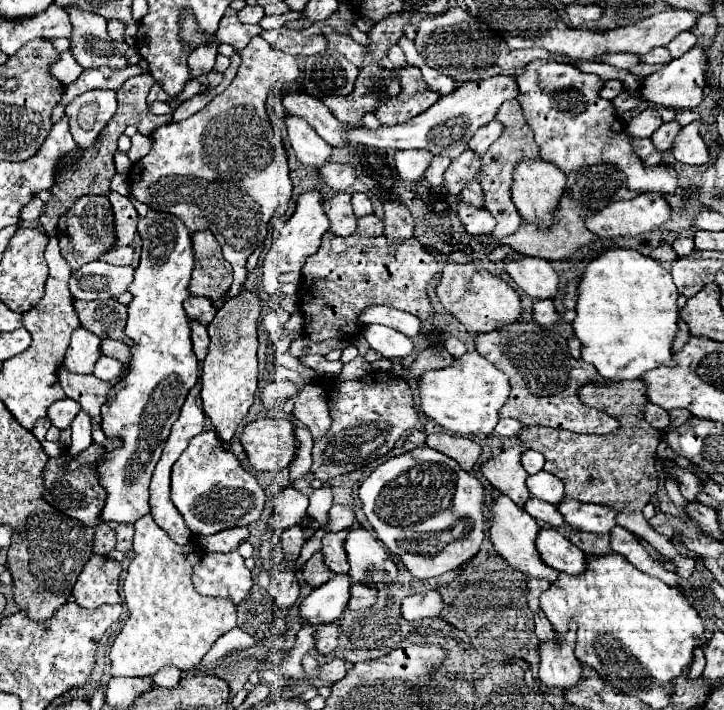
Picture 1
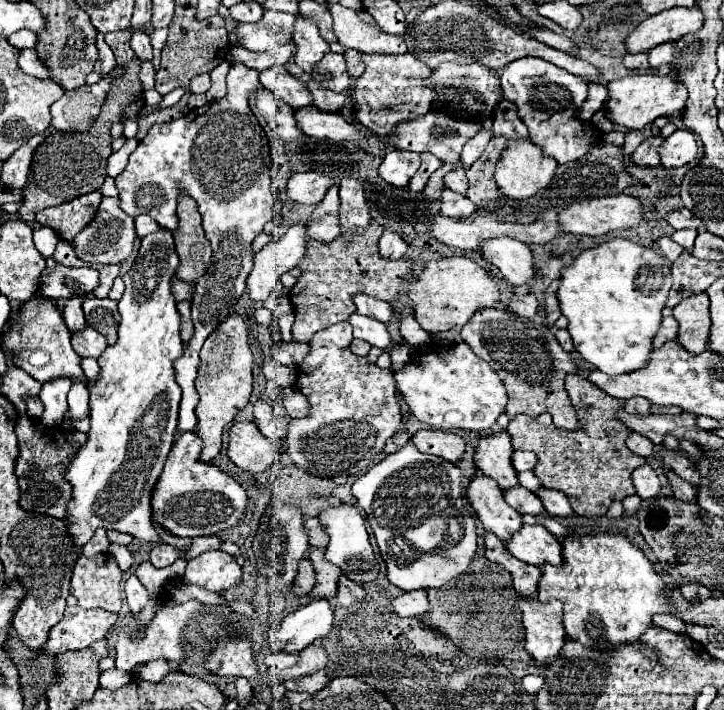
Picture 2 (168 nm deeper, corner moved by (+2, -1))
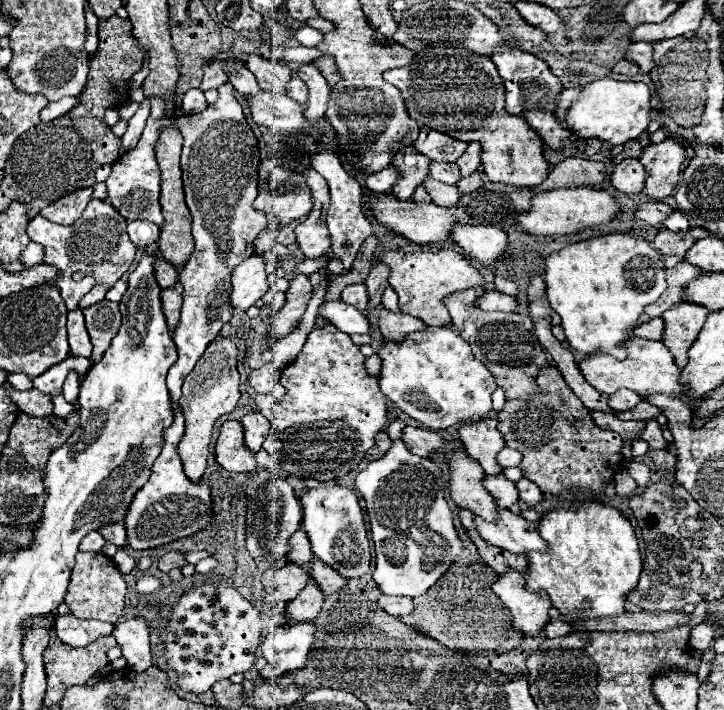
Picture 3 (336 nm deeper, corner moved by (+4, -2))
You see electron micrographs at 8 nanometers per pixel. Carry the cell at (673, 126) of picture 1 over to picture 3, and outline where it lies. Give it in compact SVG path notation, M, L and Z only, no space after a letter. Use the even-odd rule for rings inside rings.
M624 158L620 164L616 164L610 178L612 186L626 194L642 192L644 180L646 180L646 168L642 168L642 164L636 158Z

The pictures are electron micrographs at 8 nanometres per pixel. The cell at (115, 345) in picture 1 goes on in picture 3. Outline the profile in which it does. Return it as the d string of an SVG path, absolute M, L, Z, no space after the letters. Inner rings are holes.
M82 310L68 312L68 342L70 342L70 352L74 356L92 356L92 342L84 326L84 316Z

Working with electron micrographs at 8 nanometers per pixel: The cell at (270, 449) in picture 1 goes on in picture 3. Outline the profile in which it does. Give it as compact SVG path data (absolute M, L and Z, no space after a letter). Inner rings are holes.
M226 420L216 442L216 460L228 472L254 472L256 454L244 444L244 428L236 420Z

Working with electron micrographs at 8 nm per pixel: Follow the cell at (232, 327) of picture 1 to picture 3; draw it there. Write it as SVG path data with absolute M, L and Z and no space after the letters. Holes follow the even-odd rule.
M220 338L208 344L206 352L200 356L194 370L186 376L182 384L180 406L186 418L186 432L178 444L178 454L184 462L184 472L190 480L200 480L206 470L206 458L210 454L208 446L212 442L214 422L232 412L240 400L240 372L238 372L238 348L230 338Z

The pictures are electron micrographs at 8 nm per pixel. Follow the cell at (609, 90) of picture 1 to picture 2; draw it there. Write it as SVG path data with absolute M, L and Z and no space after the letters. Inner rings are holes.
M590 83L588 85L588 97L586 101L582 103L582 107L576 111L576 119L580 121L590 121L590 117L602 109L604 105L604 99L606 99L608 91L604 85L598 85L598 83Z

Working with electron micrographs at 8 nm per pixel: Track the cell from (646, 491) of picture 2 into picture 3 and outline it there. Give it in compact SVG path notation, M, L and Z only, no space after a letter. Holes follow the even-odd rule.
M630 460L626 464L626 472L636 480L638 488L646 488L648 482L650 482L650 476L652 476L650 468L644 462L636 462L636 460Z

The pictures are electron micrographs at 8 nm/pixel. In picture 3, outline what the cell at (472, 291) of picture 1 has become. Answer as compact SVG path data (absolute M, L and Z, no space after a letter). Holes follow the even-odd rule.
M448 248L436 252L422 250L422 252L410 252L406 256L402 250L392 250L392 252L384 252L380 260L388 264L392 270L388 282L398 294L402 312L422 320L428 326L450 326L450 314L442 304L444 296L450 296L450 292L484 286L482 274L468 262L466 256L462 256L456 250L448 250Z

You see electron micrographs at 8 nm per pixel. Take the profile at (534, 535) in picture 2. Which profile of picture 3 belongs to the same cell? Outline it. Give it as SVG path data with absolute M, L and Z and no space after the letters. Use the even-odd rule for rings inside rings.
M500 508L498 522L486 522L482 518L474 518L480 536L506 552L526 556L530 552L546 552L548 544L542 540L536 524L524 520L522 516L512 514L506 508Z

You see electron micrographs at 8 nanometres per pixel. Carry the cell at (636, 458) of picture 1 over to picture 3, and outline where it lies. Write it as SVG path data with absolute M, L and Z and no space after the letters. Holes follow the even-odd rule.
M556 366L542 368L538 374L538 386L542 390L540 394L530 396L530 400L508 400L504 410L498 414L498 430L504 434L506 446L522 452L524 456L520 464L524 476L536 482L544 494L552 496L568 498L574 496L574 492L592 492L594 496L604 494L606 486L614 480L614 474L618 474L624 464L622 438L616 432L598 428L594 420L590 420L590 410L586 410L582 400L574 396Z

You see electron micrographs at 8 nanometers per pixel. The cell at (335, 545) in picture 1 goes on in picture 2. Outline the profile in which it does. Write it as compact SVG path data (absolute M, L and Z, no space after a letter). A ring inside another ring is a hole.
M312 549L308 553L308 559L314 565L316 571L316 585L310 591L310 599L332 599L336 597L336 581L340 577L340 567L328 563L324 559L324 549Z

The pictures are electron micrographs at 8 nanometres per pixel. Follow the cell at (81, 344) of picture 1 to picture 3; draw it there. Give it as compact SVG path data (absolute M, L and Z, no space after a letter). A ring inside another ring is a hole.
M92 200L86 206L84 216L78 218L72 226L54 224L38 214L28 224L28 236L32 242L38 242L44 246L44 250L46 250L44 262L52 264L60 270L60 280L56 286L60 288L60 294L62 294L68 310L80 308L78 306L80 298L86 296L96 282L114 286L114 282L124 272L130 270L130 264L136 256L136 246L132 244L132 240L128 238L128 232L126 232L126 220L106 200Z

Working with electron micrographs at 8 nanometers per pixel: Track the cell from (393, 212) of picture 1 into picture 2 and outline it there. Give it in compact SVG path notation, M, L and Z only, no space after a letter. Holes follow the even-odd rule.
M384 231L380 237L380 257L384 259L402 259L406 253L406 243L400 235L392 231Z

